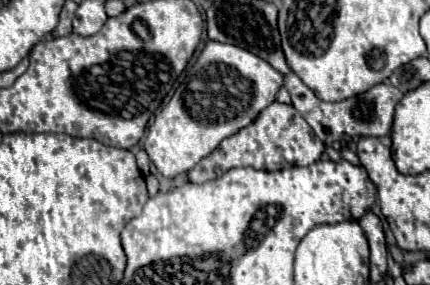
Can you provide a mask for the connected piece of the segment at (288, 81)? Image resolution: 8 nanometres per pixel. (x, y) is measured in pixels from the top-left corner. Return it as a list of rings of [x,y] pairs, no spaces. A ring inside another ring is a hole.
[[[288,73],[288,77],[284,77],[284,87],[288,89],[288,93],[292,97],[292,105],[296,107],[296,111],[300,111],[300,115],[314,129],[316,137],[320,141],[324,141],[326,145],[332,145],[342,135],[348,135],[348,137],[354,137],[354,135],[358,135],[358,137],[384,137],[384,135],[390,135],[394,107],[402,99],[402,93],[394,85],[378,83],[372,89],[368,89],[366,93],[356,95],[352,99],[338,101],[338,103],[326,103],[326,101],[320,101],[314,95],[314,91],[310,91],[294,73]]]

